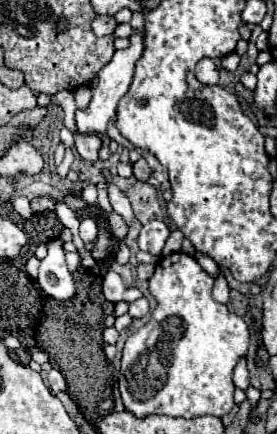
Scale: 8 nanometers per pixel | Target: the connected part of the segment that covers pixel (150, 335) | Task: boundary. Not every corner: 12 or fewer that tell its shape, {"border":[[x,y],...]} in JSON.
{"border":[[184,252],[122,352],[136,418],[218,416],[250,346]]}

